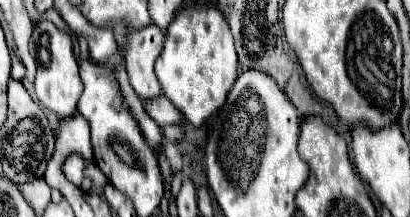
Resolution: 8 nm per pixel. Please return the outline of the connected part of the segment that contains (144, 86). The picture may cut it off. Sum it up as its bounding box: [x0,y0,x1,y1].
[124,26,164,98]

